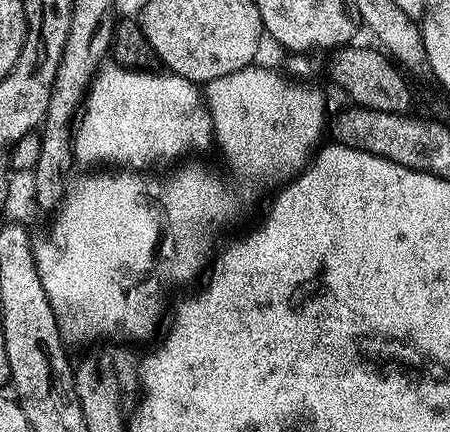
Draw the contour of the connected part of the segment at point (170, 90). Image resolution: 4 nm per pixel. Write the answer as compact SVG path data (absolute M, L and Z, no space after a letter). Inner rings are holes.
M112 60L102 63L96 77L93 78L89 92L86 95L86 105L82 111L78 126L74 131L73 153L74 159L78 163L119 162L121 164L129 164L131 166L128 167L131 168L145 168L148 167L145 166L147 164L159 160L175 158L193 148L203 148L209 142L210 144L212 143L213 124L210 120L208 107L204 103L204 97L200 87L196 83L187 80L185 77L179 77L177 74L170 74L168 72L163 72L161 74L161 76L155 76L156 74L150 71L129 70L125 66L121 66Z

